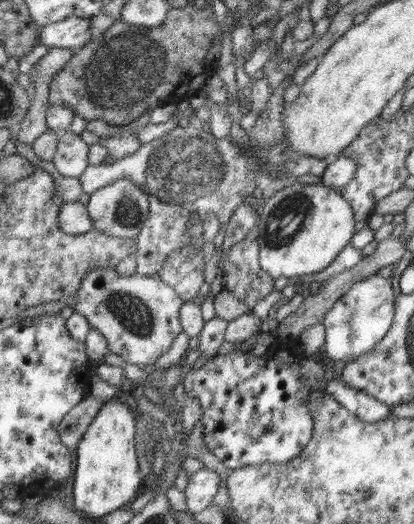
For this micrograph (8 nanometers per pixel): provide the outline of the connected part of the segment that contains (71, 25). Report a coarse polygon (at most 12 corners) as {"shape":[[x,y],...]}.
{"shape":[[68,17],[39,30],[39,44],[77,54],[90,40],[91,22]]}

